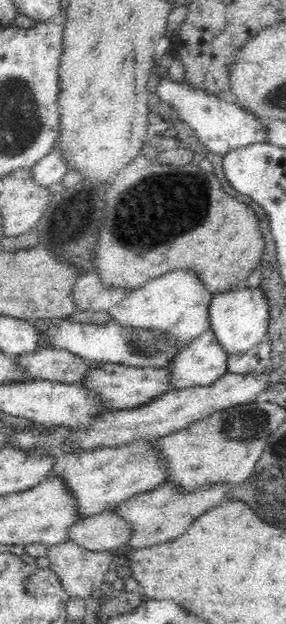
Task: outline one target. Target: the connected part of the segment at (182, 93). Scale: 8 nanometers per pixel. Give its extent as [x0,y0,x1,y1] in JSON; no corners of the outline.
[156,73,267,155]

